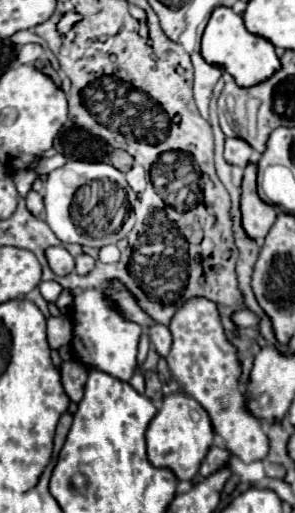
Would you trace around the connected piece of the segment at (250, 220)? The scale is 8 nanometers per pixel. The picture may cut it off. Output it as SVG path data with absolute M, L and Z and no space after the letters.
M249 163L245 167L243 185L241 185L241 225L247 237L257 241L269 233L271 225L277 219L277 209L259 199L255 175L257 175L257 167Z

